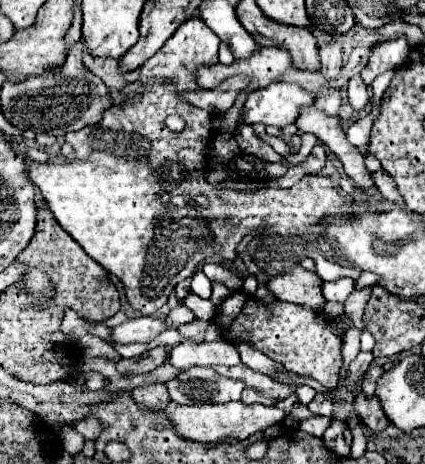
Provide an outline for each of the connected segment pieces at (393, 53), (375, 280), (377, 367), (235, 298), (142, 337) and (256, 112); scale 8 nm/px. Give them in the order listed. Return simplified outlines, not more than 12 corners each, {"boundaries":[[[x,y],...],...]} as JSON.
{"boundaries":[[[405,38],[371,48],[361,78],[371,86],[379,74],[407,60]],[[362,271],[359,279],[355,281],[355,289],[374,286],[381,277]],[[379,362],[365,372],[361,390],[365,396],[375,392],[377,378],[383,374]],[[235,290],[213,320],[289,372],[337,388],[343,338],[323,312]],[[139,316],[113,328],[117,344],[151,342],[163,318]],[[277,82],[249,92],[243,124],[293,124],[313,98]]]}

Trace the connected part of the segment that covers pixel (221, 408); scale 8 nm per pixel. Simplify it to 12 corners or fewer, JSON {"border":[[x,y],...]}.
{"border":[[243,402],[175,406],[171,426],[191,442],[241,442],[285,418]]}

